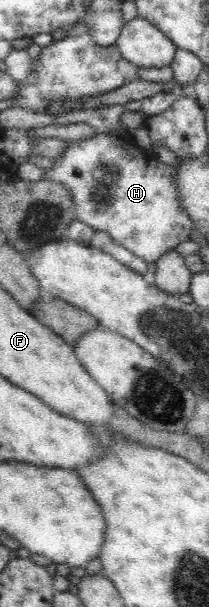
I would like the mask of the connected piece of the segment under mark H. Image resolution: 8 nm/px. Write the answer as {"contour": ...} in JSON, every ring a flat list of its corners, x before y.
{"contour":[[97,133,89,139,67,141,53,164,42,169,42,178,62,184,71,191,76,219,96,231,106,232,118,245,130,250,145,263,154,263,166,250,175,249,189,240,193,221,181,203,177,189,177,167,157,161,152,153,143,151,133,142,131,134]]}

